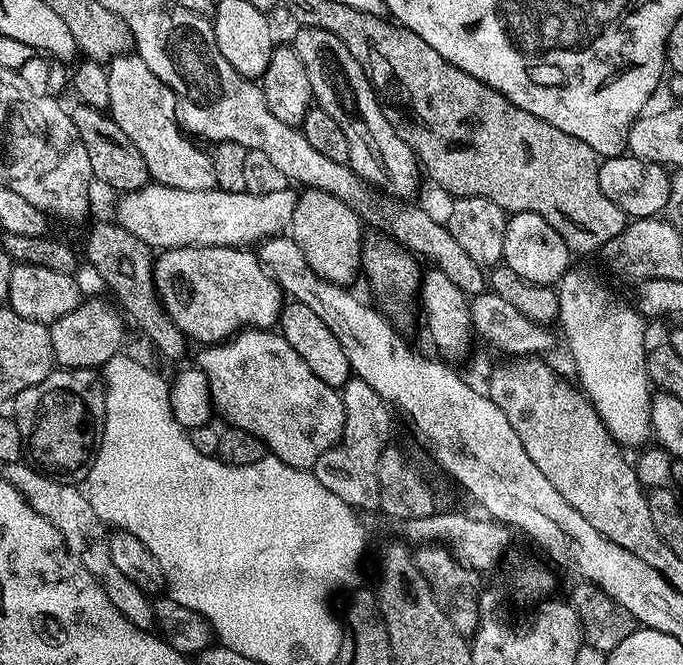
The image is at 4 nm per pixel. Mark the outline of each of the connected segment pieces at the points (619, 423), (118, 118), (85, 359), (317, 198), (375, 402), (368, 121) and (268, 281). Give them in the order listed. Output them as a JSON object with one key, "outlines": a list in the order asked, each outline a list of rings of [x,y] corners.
{"outlines":[[[[569,267],[560,279],[558,295],[558,320],[564,323],[568,352],[576,363],[579,391],[588,397],[617,444],[625,449],[647,445],[652,436],[654,392],[644,365],[648,361],[644,344],[645,317],[631,307],[628,309],[594,273],[584,268]]],[[[135,54],[113,56],[107,61],[110,102],[107,111],[113,122],[138,146],[138,154],[148,167],[149,177],[157,184],[178,190],[210,190],[216,187],[214,166],[207,151],[191,144],[178,119],[176,93],[156,77],[154,70]]],[[[84,298],[77,308],[70,310],[70,314],[62,314],[62,318],[58,318],[50,325],[48,330],[50,346],[54,350],[54,361],[61,369],[100,370],[106,362],[110,362],[110,358],[121,355],[123,348],[120,347],[124,344],[125,321],[121,313],[115,307],[112,308],[108,308],[104,300]]],[[[308,186],[297,195],[290,235],[298,250],[302,250],[306,266],[323,280],[341,286],[351,285],[351,280],[355,278],[356,272],[358,276],[362,264],[362,249],[366,243],[364,230],[366,228],[360,216],[354,214],[354,210],[350,210],[350,206],[334,194]]],[[[349,378],[344,383],[342,395],[345,401],[360,400],[360,408],[352,408],[352,406],[344,409],[344,433],[340,441],[330,450],[326,450],[316,460],[314,465],[314,475],[318,478],[318,482],[322,482],[322,486],[326,486],[326,490],[330,490],[330,494],[338,494],[338,498],[342,498],[342,502],[346,502],[350,507],[357,510],[363,508],[380,507],[380,487],[378,486],[378,458],[382,454],[382,450],[389,443],[388,435],[392,432],[392,416],[389,405],[385,404],[384,399],[374,390],[370,390],[370,386],[366,386],[366,382]]],[[[301,27],[299,31],[294,47],[310,77],[312,99],[342,126],[342,134],[346,134],[346,142],[350,142],[348,167],[373,189],[385,188],[392,198],[408,198],[404,196],[415,190],[416,179],[422,176],[421,165],[411,143],[401,133],[401,137],[396,133],[383,106],[376,101],[376,92],[359,64],[361,61],[350,54],[346,42],[330,30]]],[[[222,246],[166,248],[155,257],[152,283],[164,313],[185,338],[197,340],[200,346],[219,344],[246,328],[271,329],[280,318],[280,286],[252,250]]]]}

